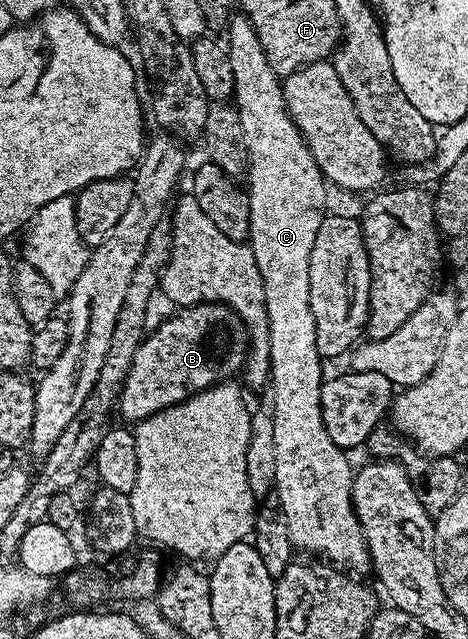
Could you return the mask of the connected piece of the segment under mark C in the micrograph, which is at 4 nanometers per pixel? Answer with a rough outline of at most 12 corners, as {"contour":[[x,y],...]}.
{"contour":[[245,16],[225,31],[289,540],[372,569],[325,432],[309,256],[329,183]]}

